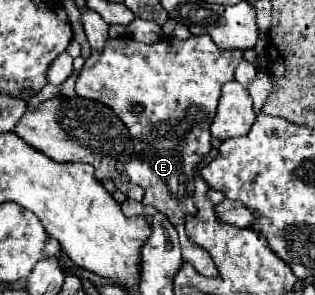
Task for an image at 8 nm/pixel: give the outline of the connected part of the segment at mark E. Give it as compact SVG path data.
M209 35L189 37L185 41L181 39L163 39L153 45L137 43L131 37L121 39L109 39L103 51L93 51L91 57L85 61L81 75L77 79L77 95L93 101L101 101L109 105L119 119L127 125L133 141L137 157L125 163L125 173L129 179L145 189L145 205L153 205L157 211L165 213L169 221L179 231L181 239L181 251L183 261L191 263L199 273L211 277L219 275L215 271L211 255L197 247L187 235L185 235L185 217L195 215L197 207L193 205L193 187L195 187L195 175L193 167L211 151L211 133L209 127L215 117L215 109L221 97L221 85L235 79L235 67L243 59L243 53L239 49L219 49Z

